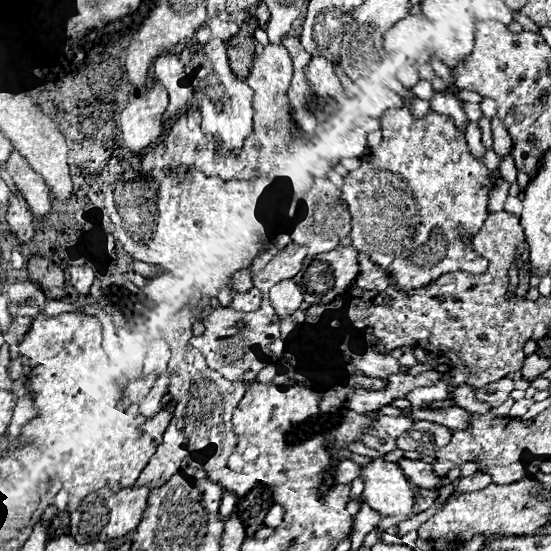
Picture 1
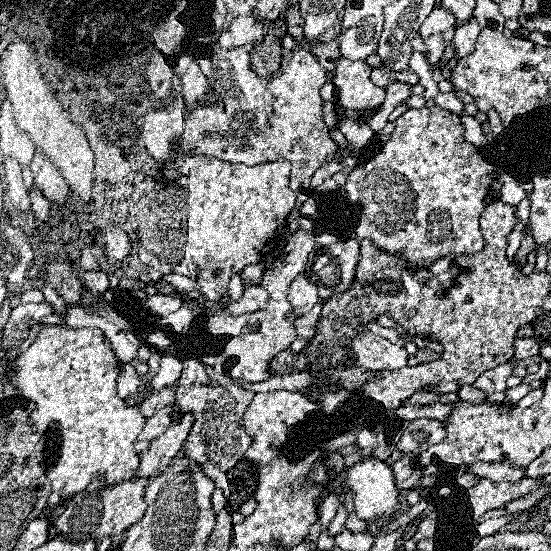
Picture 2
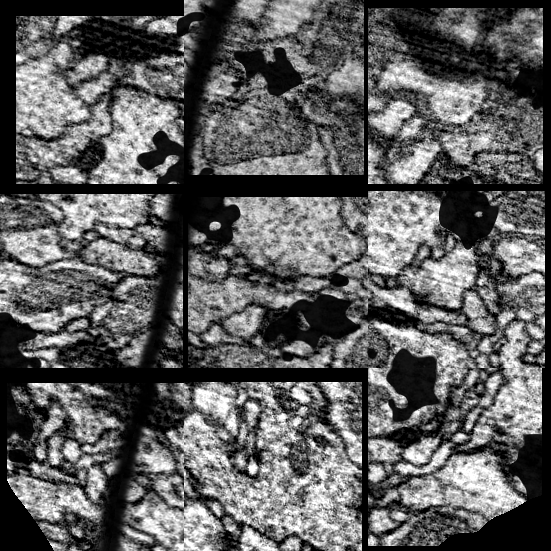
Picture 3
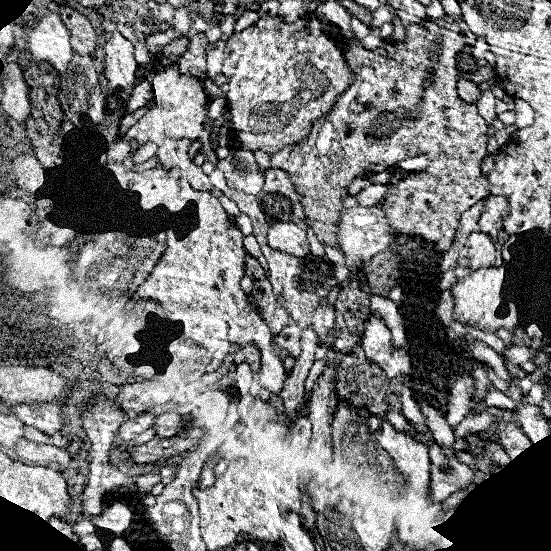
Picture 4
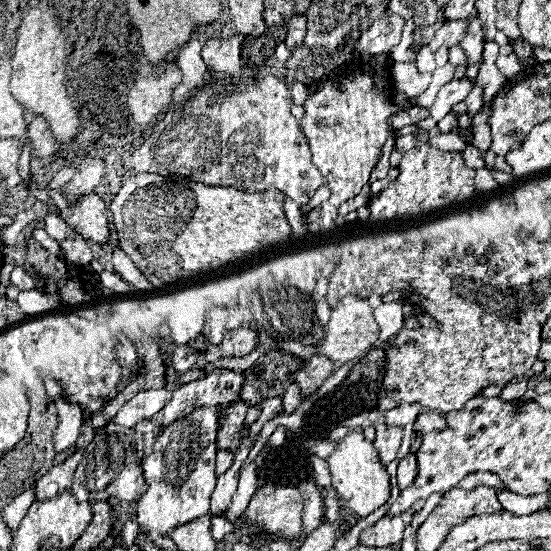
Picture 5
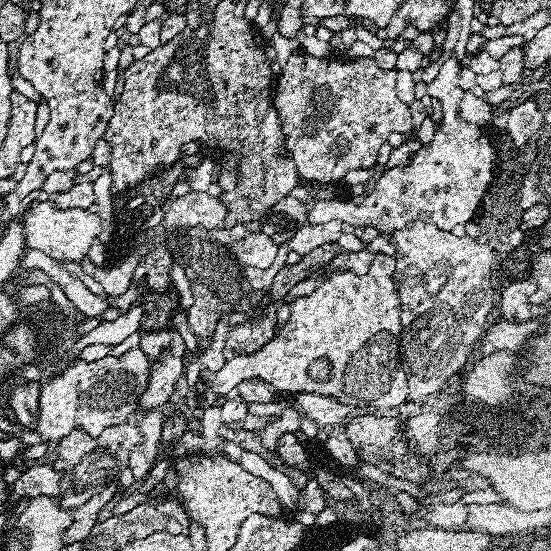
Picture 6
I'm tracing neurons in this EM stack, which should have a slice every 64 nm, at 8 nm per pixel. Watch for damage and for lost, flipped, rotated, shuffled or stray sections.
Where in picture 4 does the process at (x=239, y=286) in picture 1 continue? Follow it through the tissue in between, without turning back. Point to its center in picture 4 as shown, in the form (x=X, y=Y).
(x=254, y=269)

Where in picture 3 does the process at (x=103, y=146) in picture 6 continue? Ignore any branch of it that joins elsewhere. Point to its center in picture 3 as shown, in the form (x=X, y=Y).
(x=173, y=489)

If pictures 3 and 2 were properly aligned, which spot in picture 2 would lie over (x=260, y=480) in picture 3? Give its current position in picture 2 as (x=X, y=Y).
(x=448, y=346)

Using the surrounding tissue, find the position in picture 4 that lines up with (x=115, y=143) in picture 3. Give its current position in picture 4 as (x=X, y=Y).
(x=252, y=532)

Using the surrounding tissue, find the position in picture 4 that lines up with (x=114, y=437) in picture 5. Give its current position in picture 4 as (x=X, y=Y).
(x=326, y=506)

